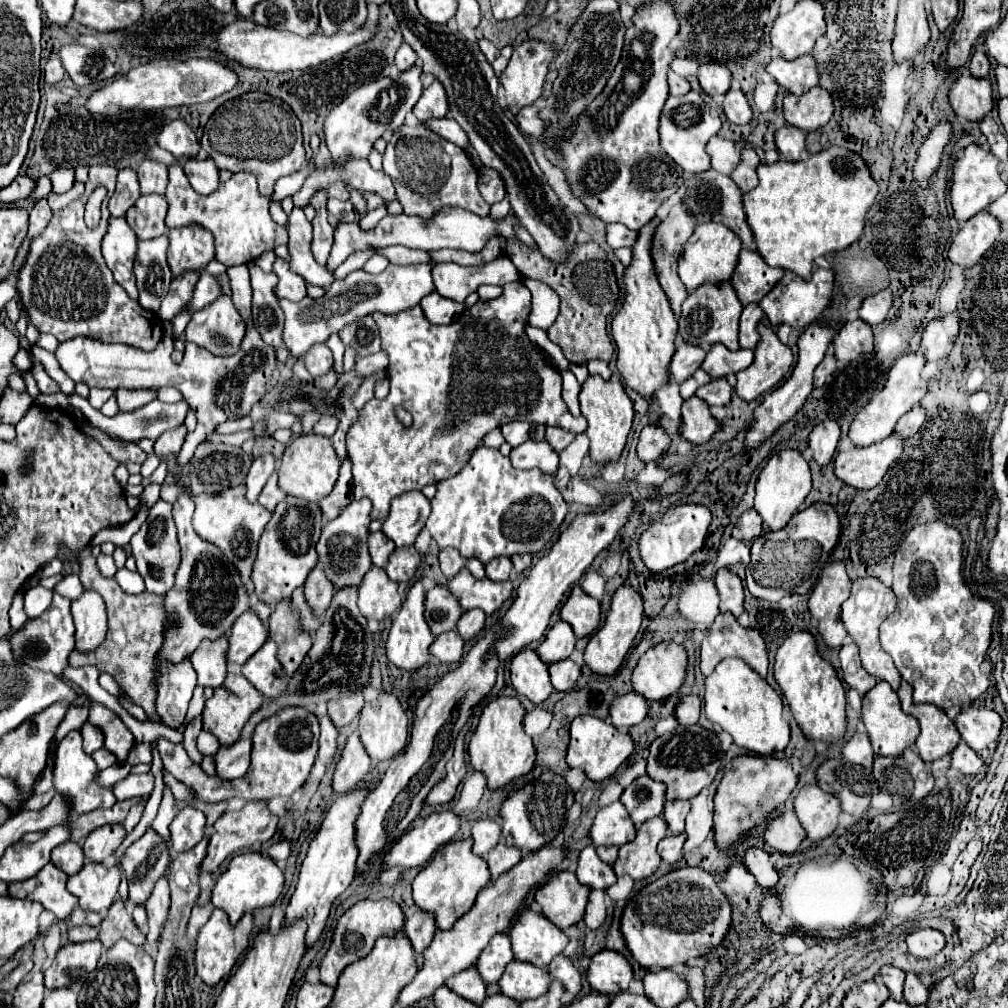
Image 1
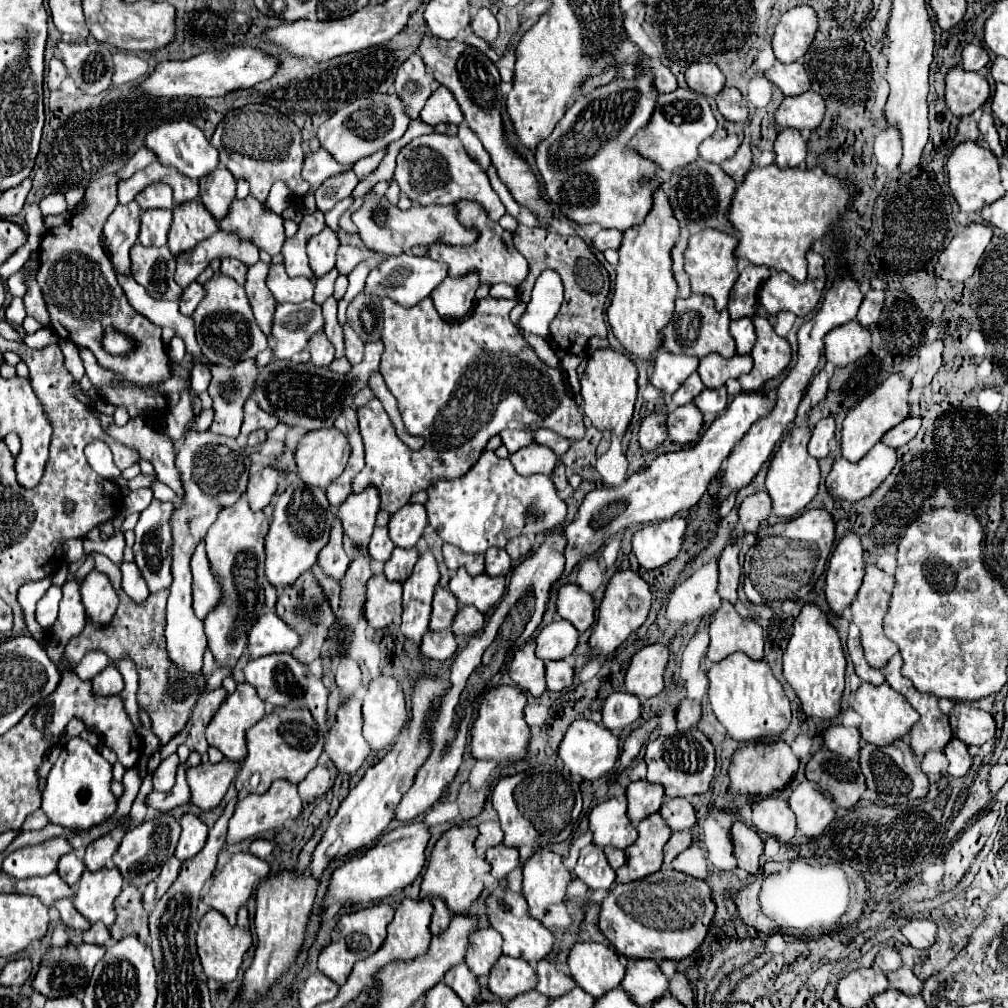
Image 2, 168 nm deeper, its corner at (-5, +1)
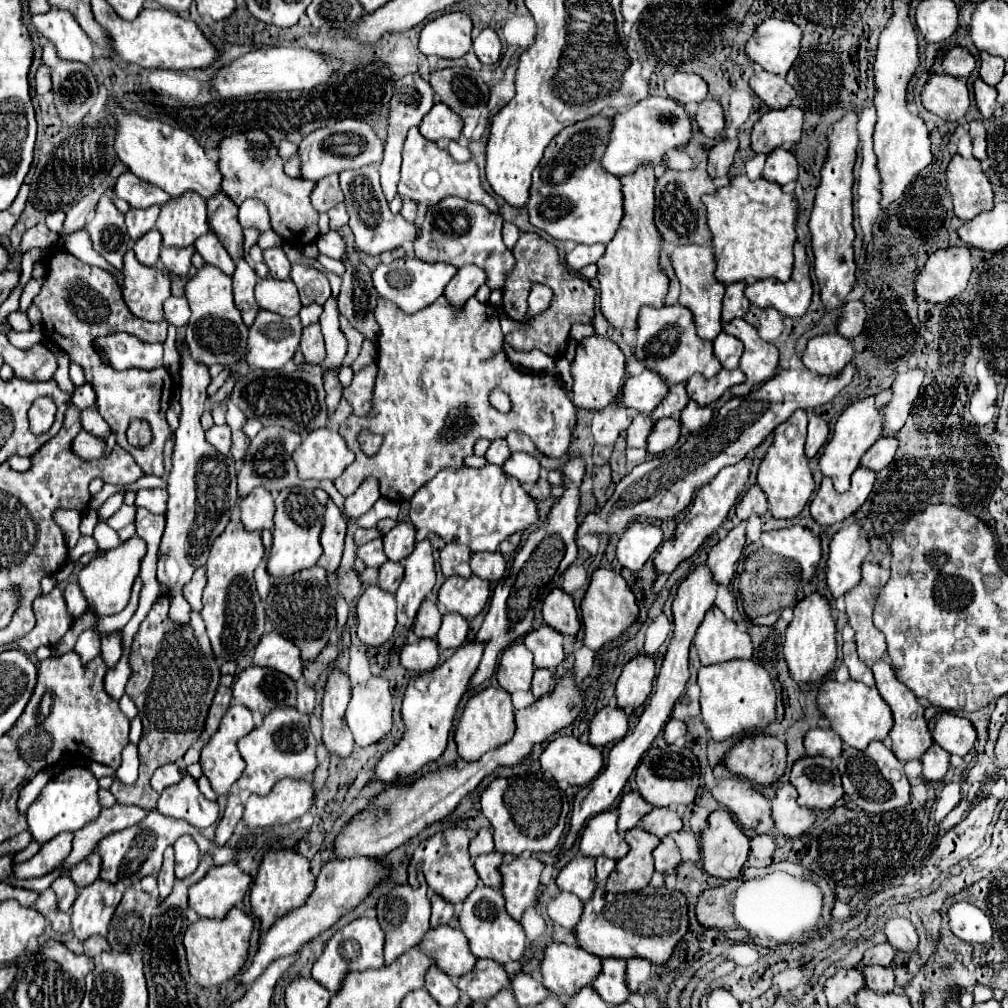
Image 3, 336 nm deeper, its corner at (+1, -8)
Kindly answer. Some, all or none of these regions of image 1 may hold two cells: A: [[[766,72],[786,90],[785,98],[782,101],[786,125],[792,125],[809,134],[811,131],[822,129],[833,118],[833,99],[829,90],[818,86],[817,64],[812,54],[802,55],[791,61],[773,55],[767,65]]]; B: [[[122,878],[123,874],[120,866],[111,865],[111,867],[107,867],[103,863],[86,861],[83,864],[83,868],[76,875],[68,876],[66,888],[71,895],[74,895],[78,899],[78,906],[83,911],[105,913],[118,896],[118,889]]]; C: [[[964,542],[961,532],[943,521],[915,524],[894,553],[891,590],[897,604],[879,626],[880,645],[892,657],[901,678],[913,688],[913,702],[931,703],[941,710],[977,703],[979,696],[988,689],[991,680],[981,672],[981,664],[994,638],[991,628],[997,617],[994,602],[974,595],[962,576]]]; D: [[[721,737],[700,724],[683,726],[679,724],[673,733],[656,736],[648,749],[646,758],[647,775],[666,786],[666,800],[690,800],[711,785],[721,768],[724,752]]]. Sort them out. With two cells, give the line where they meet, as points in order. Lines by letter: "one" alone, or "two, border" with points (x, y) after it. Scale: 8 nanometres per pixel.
A: two, border (817, 86), (812, 86), (801, 94), (786, 92)
B: one
C: one
D: one

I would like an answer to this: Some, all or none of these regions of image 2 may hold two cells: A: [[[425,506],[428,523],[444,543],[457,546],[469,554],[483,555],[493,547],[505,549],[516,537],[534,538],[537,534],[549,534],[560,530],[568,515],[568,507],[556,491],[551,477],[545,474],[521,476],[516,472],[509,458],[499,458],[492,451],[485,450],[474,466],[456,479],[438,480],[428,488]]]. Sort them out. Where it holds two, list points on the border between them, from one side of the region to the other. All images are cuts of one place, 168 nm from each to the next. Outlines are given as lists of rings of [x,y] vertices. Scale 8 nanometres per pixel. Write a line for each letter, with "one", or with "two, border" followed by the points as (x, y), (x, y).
A: one

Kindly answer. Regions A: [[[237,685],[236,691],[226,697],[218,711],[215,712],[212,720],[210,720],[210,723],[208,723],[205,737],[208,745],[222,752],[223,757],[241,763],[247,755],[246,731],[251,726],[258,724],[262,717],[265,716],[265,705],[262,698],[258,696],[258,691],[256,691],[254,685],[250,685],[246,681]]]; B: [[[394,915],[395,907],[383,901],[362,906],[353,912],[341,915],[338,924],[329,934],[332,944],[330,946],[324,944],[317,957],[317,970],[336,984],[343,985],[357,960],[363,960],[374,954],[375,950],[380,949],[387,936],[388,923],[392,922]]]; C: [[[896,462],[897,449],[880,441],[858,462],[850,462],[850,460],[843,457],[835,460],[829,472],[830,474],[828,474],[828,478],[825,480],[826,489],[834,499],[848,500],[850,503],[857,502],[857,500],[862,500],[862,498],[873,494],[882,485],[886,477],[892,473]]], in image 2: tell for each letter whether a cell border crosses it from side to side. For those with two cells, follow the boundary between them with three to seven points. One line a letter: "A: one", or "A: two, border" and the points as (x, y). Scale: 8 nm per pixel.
A: one
B: one
C: one

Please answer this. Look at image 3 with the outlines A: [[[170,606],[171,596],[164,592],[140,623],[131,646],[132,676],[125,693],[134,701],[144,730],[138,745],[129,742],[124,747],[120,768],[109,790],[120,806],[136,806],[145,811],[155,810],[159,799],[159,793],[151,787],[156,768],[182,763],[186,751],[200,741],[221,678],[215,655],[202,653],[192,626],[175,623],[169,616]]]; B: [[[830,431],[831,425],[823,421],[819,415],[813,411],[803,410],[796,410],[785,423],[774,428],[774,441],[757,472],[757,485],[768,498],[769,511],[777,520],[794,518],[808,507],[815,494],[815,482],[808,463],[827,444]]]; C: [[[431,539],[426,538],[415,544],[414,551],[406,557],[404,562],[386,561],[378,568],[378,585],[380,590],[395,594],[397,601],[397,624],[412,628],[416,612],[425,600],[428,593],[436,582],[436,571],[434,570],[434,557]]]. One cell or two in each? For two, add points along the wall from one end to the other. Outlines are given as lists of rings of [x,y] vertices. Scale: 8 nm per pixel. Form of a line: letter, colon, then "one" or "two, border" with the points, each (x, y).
A: two, border (137, 745), (139, 761), (137, 779), (132, 783), (124, 783), (115, 778)
B: two, border (809, 411), (804, 442), (804, 454), (808, 460)
C: two, border (403, 562), (403, 575), (395, 590), (395, 594)

